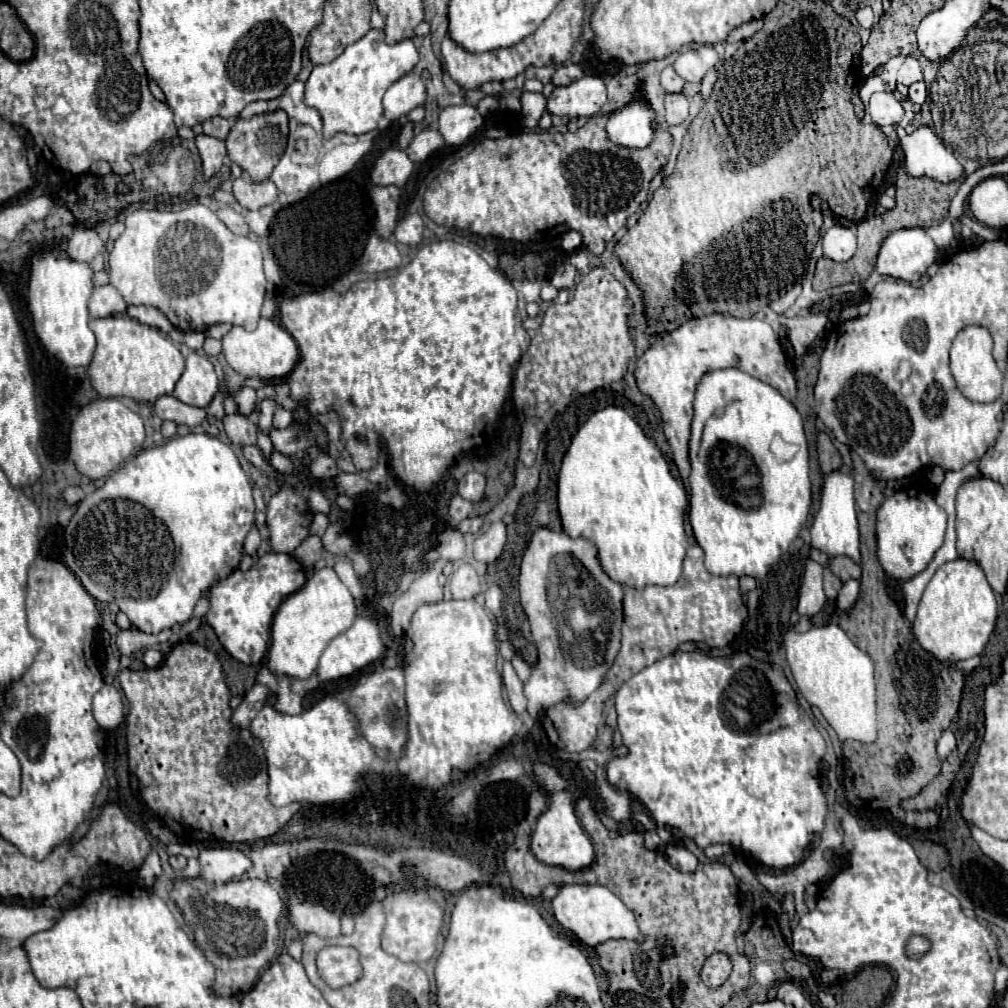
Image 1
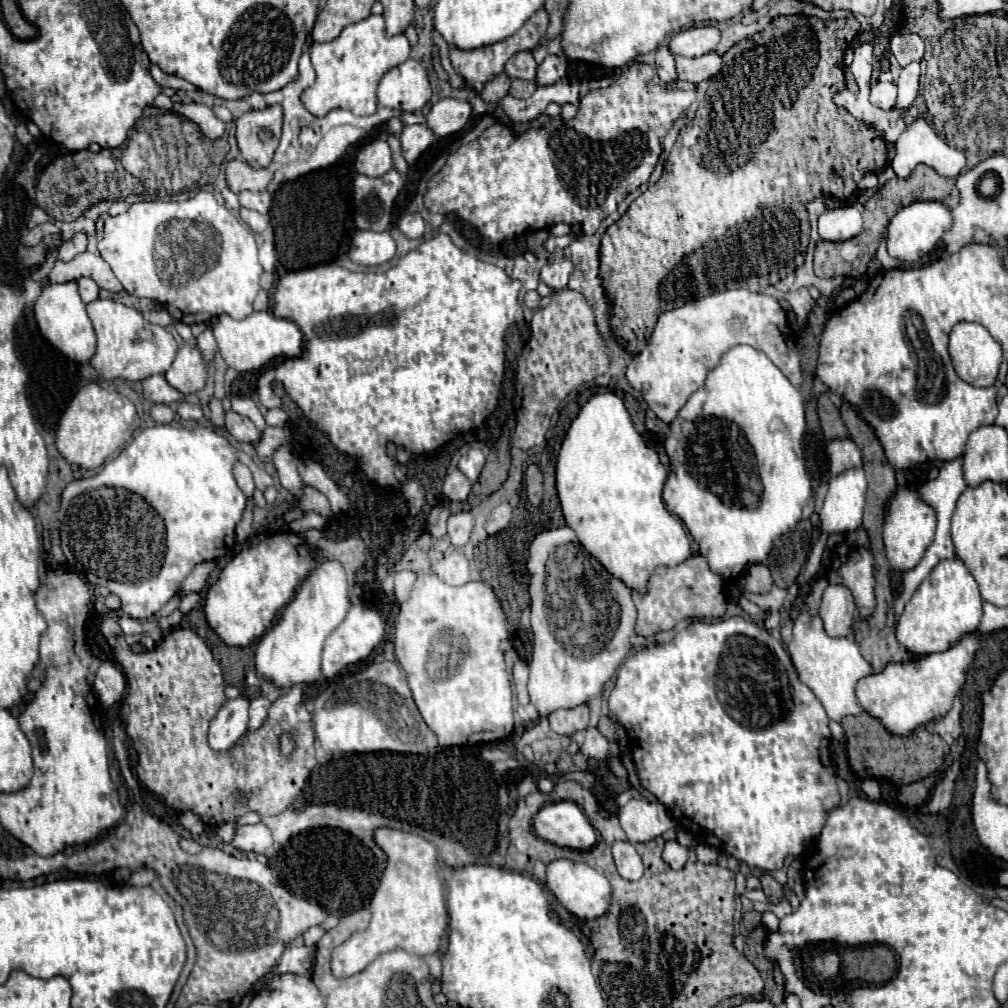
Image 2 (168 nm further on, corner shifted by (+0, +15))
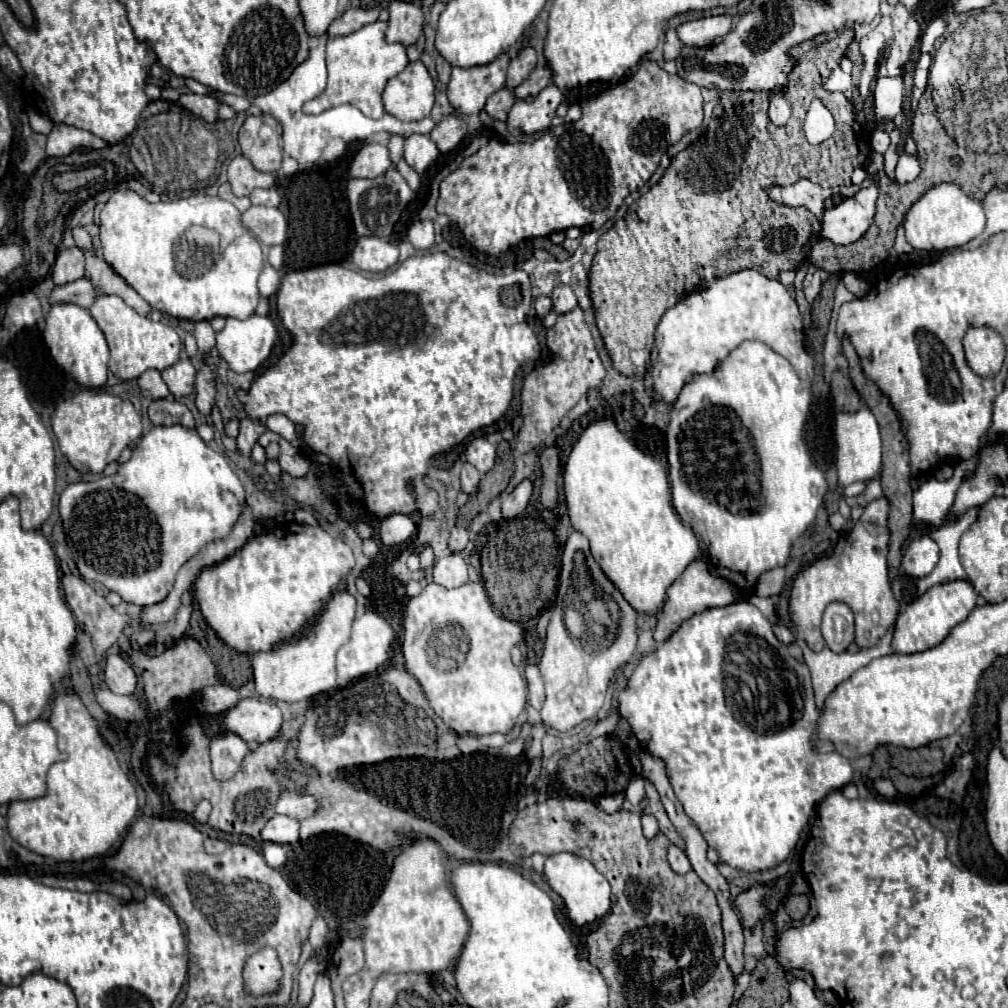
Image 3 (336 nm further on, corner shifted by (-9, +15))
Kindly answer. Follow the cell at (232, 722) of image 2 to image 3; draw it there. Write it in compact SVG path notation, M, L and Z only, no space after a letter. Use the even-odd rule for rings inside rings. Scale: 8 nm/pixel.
M232 732L218 734L210 744L214 776L218 780L232 778L248 752L250 752L248 742L244 742L238 734L232 734Z

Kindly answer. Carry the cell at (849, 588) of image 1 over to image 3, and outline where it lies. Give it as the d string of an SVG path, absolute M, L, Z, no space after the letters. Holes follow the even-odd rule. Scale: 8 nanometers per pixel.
M832 602L826 606L822 636L832 652L844 652L854 642L854 612L848 604Z

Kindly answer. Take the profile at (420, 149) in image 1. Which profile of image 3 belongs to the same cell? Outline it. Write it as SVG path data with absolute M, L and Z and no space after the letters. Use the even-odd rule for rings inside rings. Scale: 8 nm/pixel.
M412 134L404 142L404 158L406 162L418 172L424 174L426 168L436 160L438 156L438 146L430 140L430 136L422 134Z

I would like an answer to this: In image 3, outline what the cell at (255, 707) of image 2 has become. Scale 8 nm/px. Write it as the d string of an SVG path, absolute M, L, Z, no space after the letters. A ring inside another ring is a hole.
M244 698L224 712L224 726L246 742L262 744L276 736L280 726L280 708L272 700Z

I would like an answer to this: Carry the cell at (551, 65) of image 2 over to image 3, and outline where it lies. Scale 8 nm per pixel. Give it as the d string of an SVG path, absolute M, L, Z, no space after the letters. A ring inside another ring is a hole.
M538 66L524 84L520 84L514 92L516 92L516 98L526 98L526 96L536 96L542 88L550 86L552 84L552 70L548 66Z

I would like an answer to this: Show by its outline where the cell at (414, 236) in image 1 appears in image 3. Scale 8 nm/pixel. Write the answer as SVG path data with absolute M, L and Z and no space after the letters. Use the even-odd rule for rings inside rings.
M414 220L408 230L408 240L418 250L428 250L434 244L434 226L430 220Z

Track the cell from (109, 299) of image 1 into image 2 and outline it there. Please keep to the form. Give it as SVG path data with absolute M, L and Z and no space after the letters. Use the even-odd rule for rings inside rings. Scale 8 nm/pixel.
M77 278L77 284L79 284L79 296L83 304L89 304L99 298L99 286L91 278Z

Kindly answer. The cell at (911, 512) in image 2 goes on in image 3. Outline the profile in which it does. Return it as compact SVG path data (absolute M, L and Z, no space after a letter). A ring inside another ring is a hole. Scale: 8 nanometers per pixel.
M918 536L908 544L908 556L904 550L902 570L912 578L922 578L932 572L938 562L938 544L930 536Z

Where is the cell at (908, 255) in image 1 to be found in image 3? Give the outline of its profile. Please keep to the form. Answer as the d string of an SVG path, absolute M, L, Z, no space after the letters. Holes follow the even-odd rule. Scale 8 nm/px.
M938 184L930 188L906 214L904 232L906 240L916 250L948 250L968 244L972 238L982 234L986 224L982 204L968 198L958 186L954 184Z

